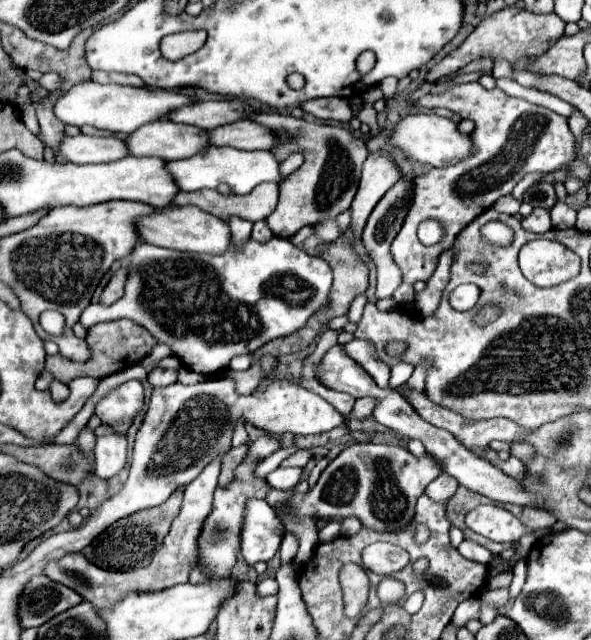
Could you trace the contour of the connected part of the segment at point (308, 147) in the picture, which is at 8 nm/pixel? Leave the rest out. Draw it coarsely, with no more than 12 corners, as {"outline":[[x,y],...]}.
{"outline":[[280,113],[250,119],[302,151],[266,219],[276,237],[350,207],[368,149],[342,127]]}

